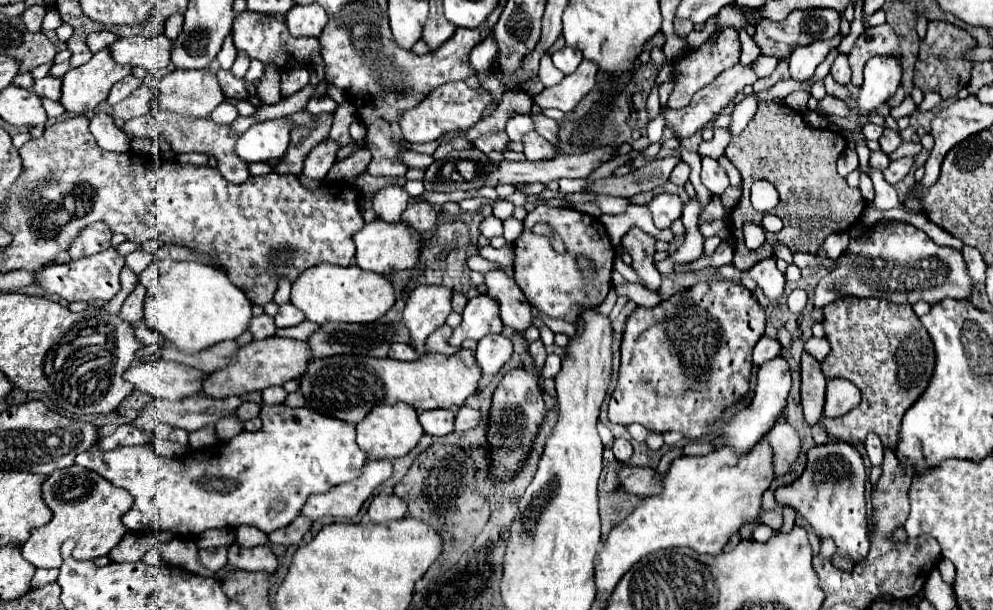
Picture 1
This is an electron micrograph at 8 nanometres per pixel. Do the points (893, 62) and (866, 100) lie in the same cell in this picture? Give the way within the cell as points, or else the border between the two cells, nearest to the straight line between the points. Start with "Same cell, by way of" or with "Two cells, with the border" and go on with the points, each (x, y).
Same cell, by way of (880, 83)

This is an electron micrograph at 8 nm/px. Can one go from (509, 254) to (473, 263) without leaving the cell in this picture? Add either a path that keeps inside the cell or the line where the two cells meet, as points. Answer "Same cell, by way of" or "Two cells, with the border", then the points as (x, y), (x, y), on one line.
Two cells, with the border (478, 254), (481, 257), (483, 257), (483, 259), (496, 263), (498, 265), (498, 268)

